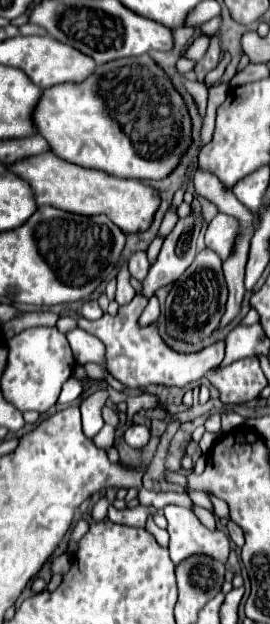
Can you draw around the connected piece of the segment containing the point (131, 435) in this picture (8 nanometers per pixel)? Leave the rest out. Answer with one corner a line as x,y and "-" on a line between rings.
134,424
124,432
124,440
132,448
144,448
150,442
150,430
146,426

